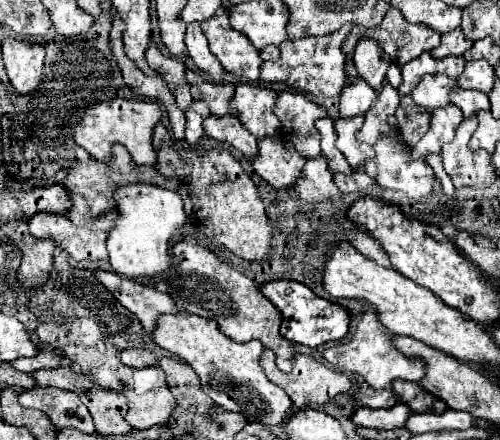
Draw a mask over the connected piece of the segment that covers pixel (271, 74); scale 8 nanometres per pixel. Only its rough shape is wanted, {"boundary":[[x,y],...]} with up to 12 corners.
{"boundary":[[352,24],[284,40],[260,78],[302,94],[340,96],[350,82],[340,46]]}

